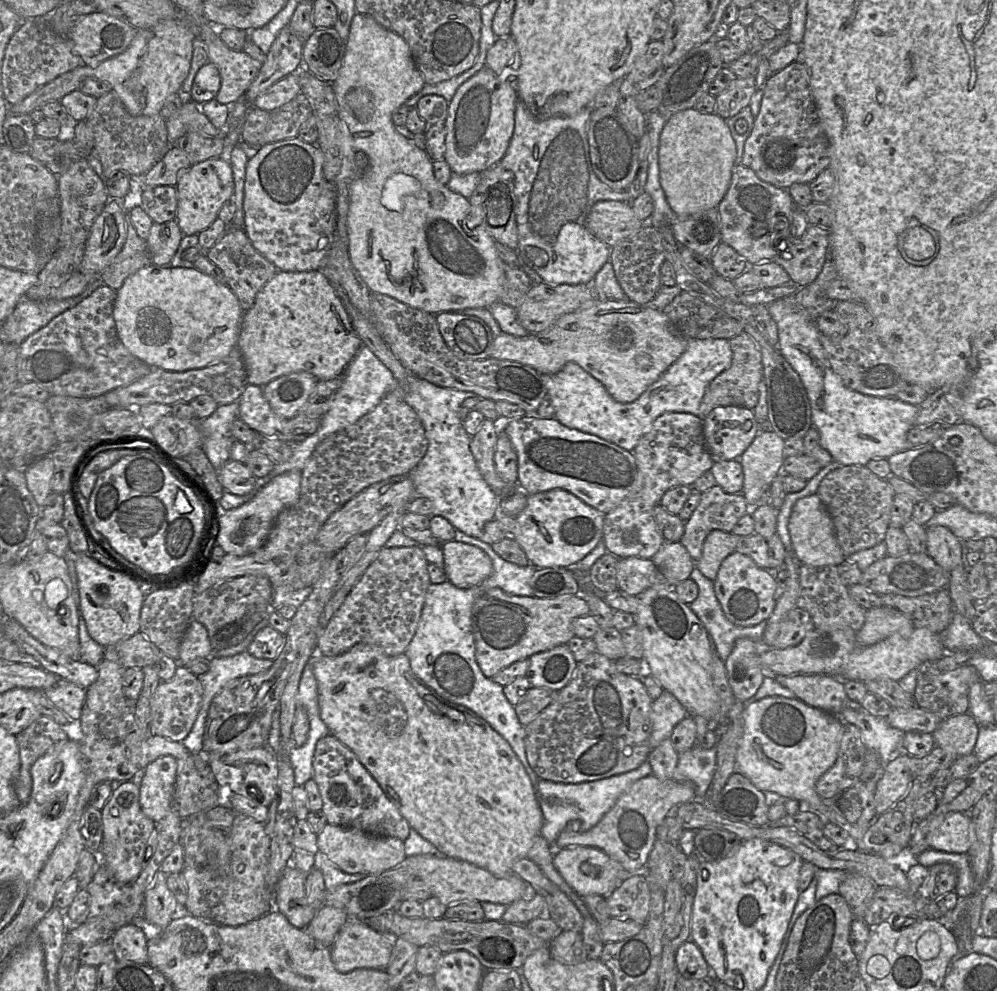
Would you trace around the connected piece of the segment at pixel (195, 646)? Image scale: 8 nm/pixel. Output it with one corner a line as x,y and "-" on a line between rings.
191,620
181,641
179,657
176,661
180,665
186,665
197,658
211,655
212,646
207,629
201,623

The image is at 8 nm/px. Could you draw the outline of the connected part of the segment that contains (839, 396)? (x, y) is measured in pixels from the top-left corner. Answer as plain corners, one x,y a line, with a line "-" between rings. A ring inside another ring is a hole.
828,256
813,283
770,303
768,310
778,326
779,350
806,389
811,406
811,427
818,430
820,445
842,466
866,466
872,459
888,459
909,449
907,433
914,426
918,407
895,397
876,397
851,390
831,369
815,319
823,312
833,310
839,301
825,296
828,283
838,277
835,263

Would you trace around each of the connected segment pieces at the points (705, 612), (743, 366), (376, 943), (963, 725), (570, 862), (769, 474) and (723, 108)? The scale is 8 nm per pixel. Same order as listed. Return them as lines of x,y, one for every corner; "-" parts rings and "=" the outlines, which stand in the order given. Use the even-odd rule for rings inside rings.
696,567
693,568
690,579
698,586
698,596
689,607
710,635
716,653
722,661
726,661
738,639
749,638
755,642
761,641
766,621
751,627
741,627
731,623
725,617
715,595
714,582
706,578
=
745,332
730,339
729,343
733,353
732,364
707,386
698,416
702,419
717,407
737,406
753,410
757,406
759,385
763,380
762,354
751,336
=
348,919
334,940
331,960
340,973
355,969
385,970
393,948
393,937
379,933
365,921
=
967,712
941,720
932,736
937,747
960,757
973,753
979,727
=
574,846
554,850
553,866
564,881
580,897
587,895
610,895
621,882
630,876
623,867
603,851
586,846
=
760,430
747,450
737,458
744,480
741,494
749,508
755,507
761,493
782,472
784,440
772,430
=
755,76
746,78
737,77
720,94
715,96
715,113
727,119
749,106
752,95
755,93

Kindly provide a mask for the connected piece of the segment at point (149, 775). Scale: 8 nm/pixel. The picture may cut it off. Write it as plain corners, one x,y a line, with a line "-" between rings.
170,755
152,761
142,773
140,805
146,816
155,823
172,809
177,776
177,759

